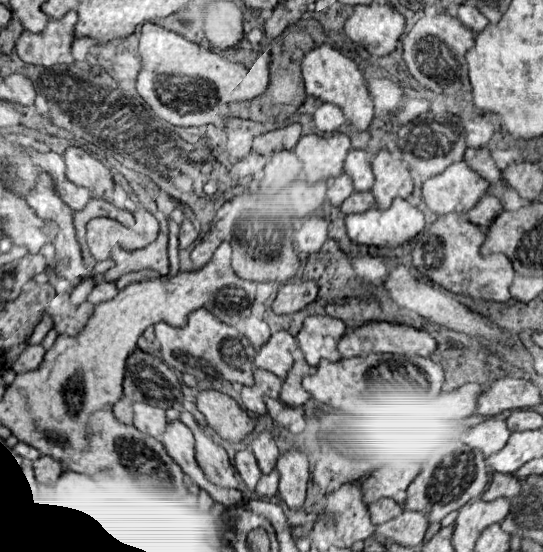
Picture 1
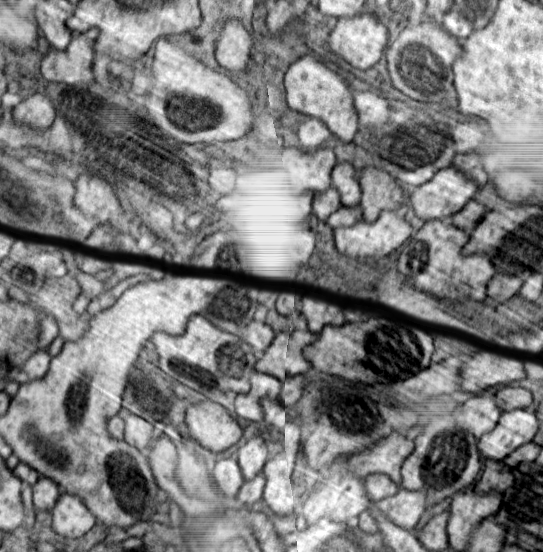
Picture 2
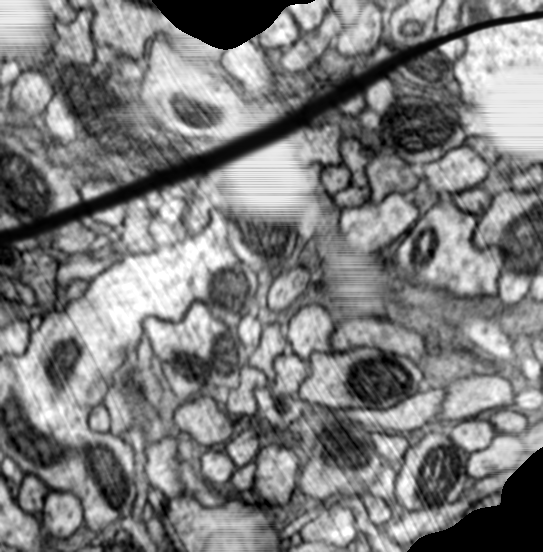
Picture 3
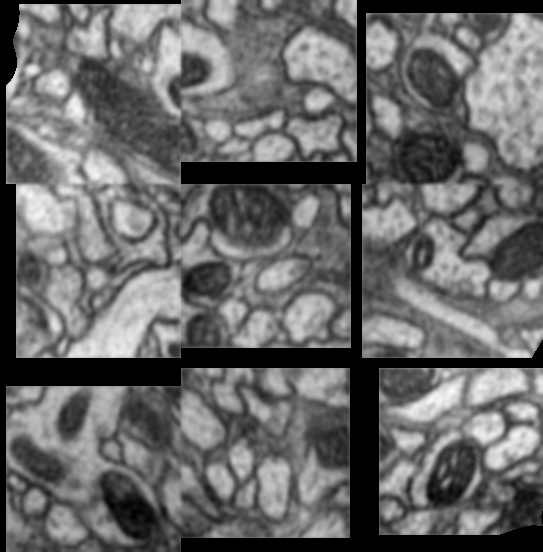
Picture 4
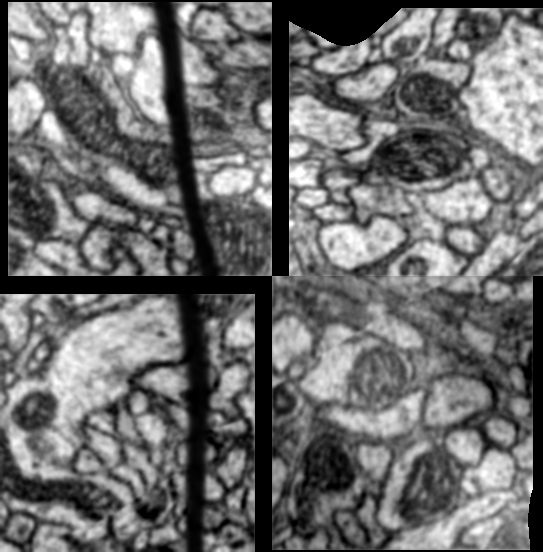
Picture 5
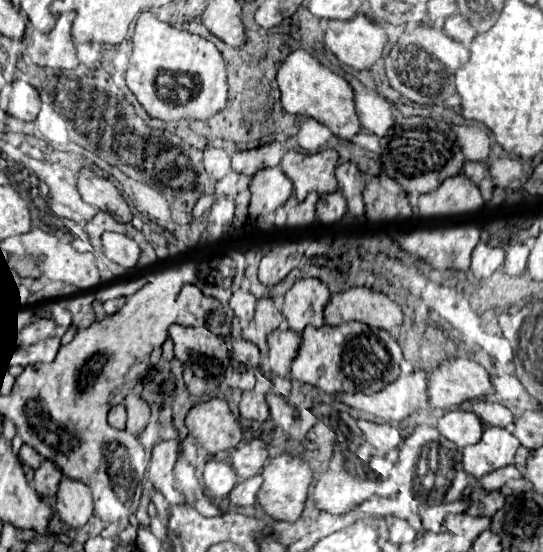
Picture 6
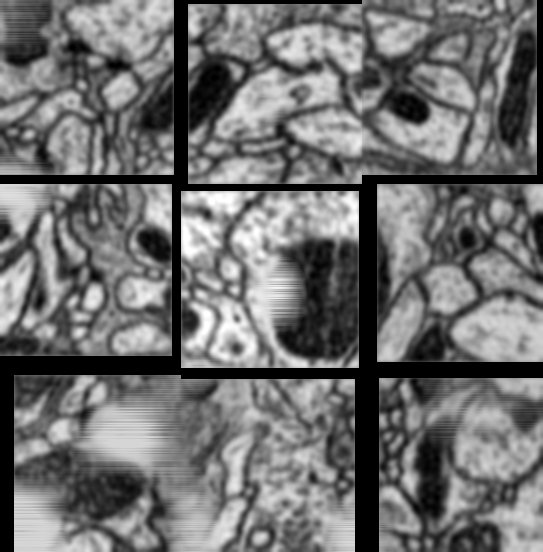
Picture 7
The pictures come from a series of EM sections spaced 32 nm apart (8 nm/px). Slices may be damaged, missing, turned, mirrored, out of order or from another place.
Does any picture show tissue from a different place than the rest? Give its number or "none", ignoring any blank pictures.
7

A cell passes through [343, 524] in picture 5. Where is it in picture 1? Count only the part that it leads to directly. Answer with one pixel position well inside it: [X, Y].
[382, 512]

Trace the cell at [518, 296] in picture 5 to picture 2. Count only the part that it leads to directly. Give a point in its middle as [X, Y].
[531, 289]

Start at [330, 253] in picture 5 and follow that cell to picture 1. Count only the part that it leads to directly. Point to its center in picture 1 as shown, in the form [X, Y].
[401, 221]

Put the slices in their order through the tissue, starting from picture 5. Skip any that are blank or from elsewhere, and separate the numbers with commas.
5, 3, 6, 4, 2, 1

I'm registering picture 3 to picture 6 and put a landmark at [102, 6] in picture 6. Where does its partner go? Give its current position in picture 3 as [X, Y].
[120, 12]

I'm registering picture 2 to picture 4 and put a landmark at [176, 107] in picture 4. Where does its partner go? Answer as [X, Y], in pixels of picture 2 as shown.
[171, 129]

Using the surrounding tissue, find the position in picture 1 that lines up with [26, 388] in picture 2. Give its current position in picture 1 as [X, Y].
[21, 377]

